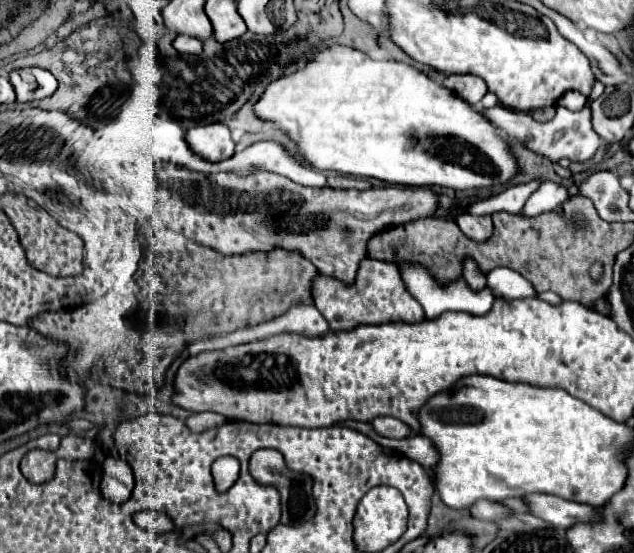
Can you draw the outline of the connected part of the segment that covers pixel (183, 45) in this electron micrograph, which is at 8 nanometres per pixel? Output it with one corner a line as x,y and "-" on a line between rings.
177,35
177,39
175,39
173,45
175,45
177,51
183,51
183,53
199,53
201,39
189,37
189,35

